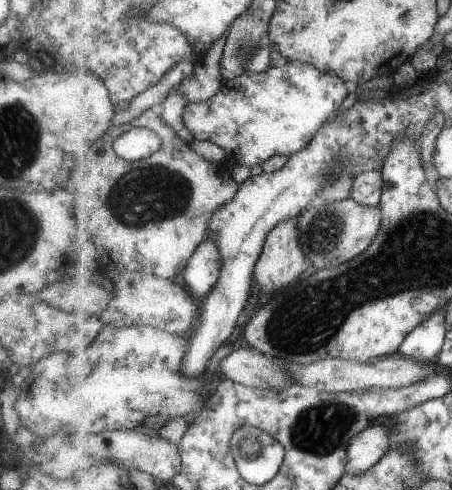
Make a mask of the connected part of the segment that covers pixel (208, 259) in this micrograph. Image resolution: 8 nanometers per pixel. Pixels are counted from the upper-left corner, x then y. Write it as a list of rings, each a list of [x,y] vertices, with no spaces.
[[[206,238],[180,277],[199,300],[207,297],[219,282],[223,268],[220,253],[219,245],[212,238]]]

